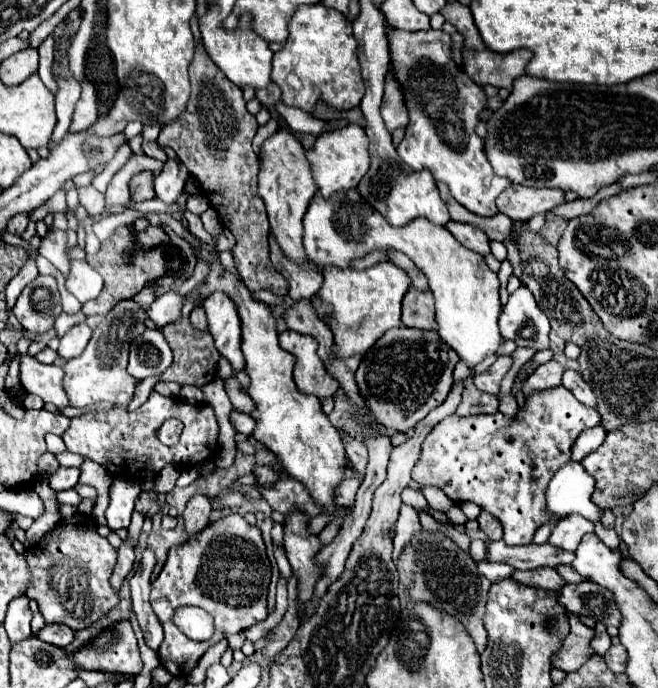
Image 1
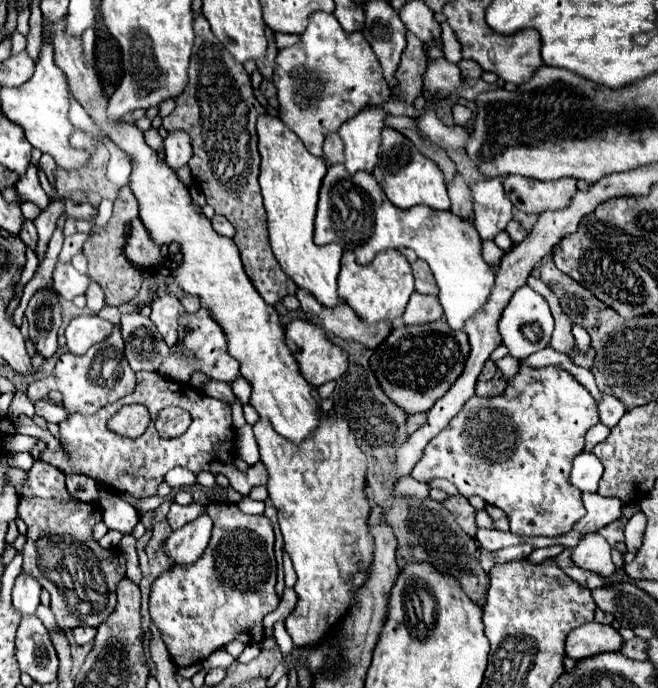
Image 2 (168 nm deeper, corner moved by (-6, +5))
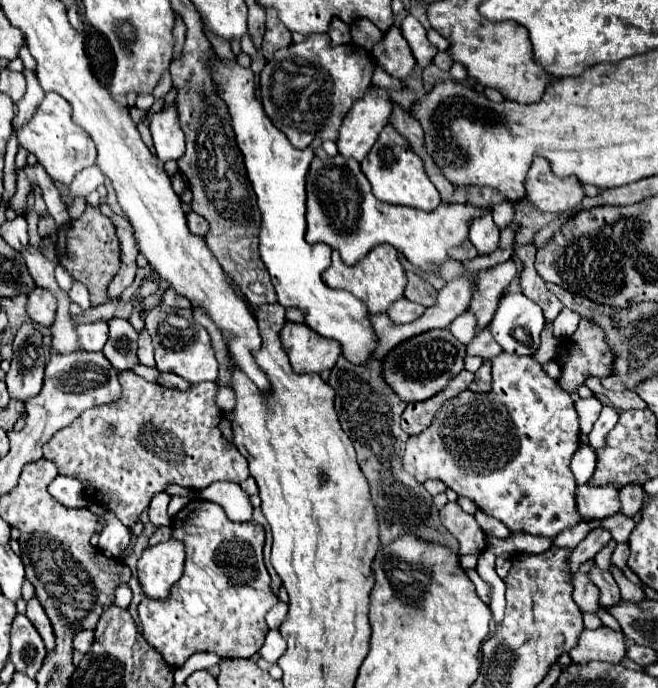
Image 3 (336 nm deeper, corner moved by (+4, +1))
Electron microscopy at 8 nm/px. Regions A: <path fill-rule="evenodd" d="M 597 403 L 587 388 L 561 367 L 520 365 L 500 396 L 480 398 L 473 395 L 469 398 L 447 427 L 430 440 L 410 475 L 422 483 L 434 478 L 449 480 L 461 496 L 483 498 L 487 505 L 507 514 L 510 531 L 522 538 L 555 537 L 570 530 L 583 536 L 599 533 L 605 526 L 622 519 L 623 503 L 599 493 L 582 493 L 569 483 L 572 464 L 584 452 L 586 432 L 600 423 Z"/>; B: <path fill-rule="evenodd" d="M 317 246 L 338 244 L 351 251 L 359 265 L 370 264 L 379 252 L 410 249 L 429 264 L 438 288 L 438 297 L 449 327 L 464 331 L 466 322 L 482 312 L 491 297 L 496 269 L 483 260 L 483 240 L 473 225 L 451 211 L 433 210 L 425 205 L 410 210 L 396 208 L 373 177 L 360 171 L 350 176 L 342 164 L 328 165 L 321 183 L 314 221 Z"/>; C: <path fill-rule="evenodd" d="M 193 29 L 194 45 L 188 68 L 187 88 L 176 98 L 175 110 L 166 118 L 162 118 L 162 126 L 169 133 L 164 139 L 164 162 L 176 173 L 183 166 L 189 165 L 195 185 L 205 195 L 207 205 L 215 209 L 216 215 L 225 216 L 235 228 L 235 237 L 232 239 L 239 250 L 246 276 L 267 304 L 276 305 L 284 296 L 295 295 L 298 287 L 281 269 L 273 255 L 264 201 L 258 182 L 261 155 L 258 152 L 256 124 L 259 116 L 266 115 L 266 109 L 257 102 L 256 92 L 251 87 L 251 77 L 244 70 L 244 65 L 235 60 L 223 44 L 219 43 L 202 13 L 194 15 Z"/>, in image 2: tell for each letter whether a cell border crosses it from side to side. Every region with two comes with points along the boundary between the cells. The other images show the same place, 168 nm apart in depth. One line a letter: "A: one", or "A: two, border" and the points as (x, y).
A: two, border (582, 493), (581, 501), (585, 511), (574, 523), (572, 529)
B: one
C: two, border (169, 133), (182, 130), (189, 137), (191, 157), (188, 163)

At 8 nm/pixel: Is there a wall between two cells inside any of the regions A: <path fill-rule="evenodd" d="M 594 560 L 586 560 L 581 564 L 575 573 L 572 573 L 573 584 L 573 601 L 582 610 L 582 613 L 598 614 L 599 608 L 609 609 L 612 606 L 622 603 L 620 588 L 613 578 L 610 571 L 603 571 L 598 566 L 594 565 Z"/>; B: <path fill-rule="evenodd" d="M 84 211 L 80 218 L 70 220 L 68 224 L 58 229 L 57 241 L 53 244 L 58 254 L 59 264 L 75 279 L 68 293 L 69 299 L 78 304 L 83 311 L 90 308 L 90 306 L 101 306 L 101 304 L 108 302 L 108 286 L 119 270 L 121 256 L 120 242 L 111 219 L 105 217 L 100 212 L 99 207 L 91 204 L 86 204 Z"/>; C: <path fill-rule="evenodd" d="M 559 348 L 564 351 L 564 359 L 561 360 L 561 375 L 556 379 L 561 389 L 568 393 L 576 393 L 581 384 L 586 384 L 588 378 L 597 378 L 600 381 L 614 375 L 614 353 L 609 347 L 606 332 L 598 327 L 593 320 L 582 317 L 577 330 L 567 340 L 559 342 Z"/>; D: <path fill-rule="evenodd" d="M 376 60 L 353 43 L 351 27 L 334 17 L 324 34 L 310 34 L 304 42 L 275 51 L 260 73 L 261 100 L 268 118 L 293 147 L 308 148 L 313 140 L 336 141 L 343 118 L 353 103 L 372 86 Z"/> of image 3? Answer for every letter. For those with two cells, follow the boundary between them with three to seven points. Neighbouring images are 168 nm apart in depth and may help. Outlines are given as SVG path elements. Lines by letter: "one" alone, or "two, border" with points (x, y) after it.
A: two, border (593, 564), (589, 569), (589, 578), (598, 590), (597, 603), (599, 607)
B: two, border (75, 280), (80, 281), (86, 288), (91, 305)
C: one
D: two, border (326, 32), (332, 44), (352, 43)

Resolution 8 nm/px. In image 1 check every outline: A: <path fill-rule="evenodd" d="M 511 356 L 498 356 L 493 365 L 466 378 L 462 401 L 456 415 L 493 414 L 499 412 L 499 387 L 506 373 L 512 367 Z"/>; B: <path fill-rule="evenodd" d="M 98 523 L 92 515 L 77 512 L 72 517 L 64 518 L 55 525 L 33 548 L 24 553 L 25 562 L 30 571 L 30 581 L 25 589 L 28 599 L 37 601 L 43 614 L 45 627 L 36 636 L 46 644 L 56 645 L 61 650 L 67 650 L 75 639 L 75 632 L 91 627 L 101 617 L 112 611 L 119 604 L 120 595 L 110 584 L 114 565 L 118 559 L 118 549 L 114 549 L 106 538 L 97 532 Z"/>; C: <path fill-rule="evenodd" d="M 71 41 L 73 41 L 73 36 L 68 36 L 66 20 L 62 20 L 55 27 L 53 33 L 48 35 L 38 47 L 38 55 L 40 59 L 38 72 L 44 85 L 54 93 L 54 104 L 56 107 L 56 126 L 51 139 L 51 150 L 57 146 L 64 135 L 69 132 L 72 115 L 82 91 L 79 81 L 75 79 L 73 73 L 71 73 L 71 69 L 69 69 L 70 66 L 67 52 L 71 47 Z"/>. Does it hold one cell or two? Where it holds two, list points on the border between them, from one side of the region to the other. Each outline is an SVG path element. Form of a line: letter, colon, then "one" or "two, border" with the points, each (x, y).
A: two, border (471, 375), (473, 383), (478, 388), (497, 395)
B: two, border (46, 624), (61, 622), (75, 631)
C: two, border (52, 34), (53, 53), (49, 68), (56, 83), (54, 93)

